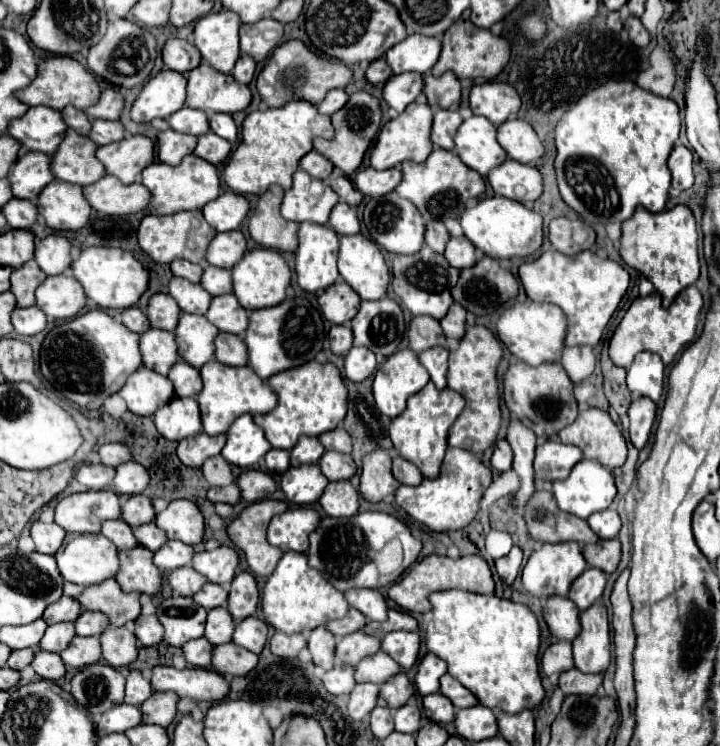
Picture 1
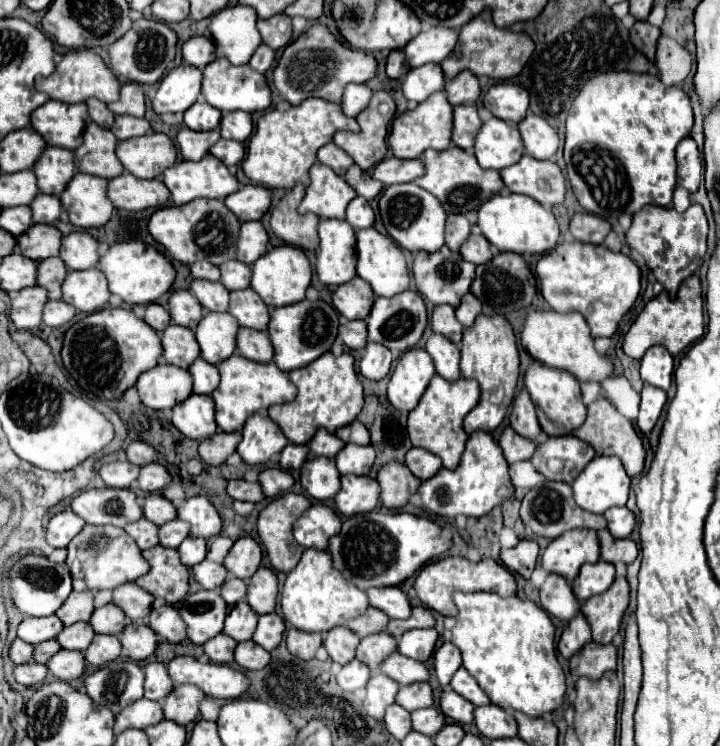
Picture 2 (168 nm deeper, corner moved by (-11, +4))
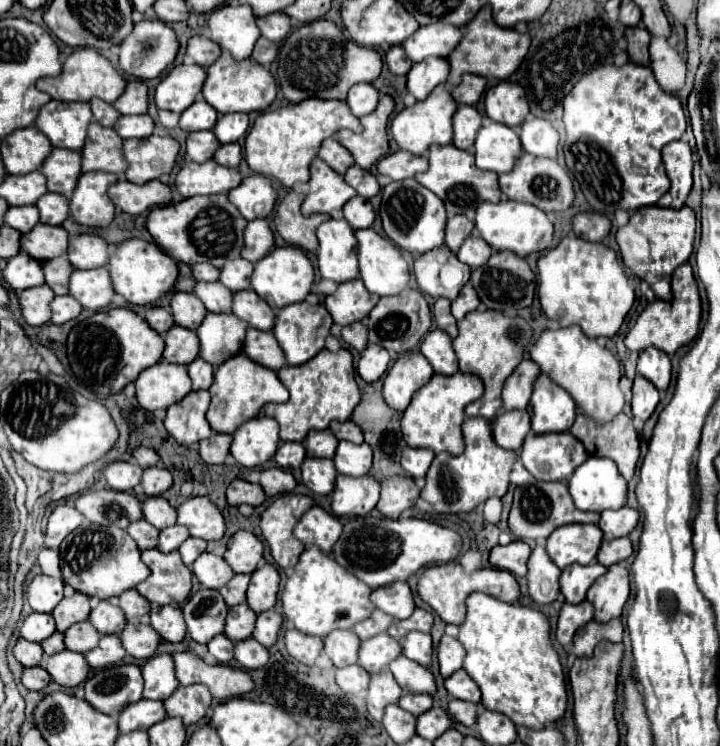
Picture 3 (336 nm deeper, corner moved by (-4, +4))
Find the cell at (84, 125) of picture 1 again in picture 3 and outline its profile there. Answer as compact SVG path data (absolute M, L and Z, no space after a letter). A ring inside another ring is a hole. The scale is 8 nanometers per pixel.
M93 98L91 100L91 110L93 110L93 118L103 124L103 126L113 126L117 120L119 120L119 112L113 108L113 104L109 102L103 102L99 98Z

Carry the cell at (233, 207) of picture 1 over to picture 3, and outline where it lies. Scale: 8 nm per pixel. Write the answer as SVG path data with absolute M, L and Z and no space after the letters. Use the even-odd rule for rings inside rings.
M247 176L243 182L229 190L229 200L241 210L247 220L267 218L277 202L277 192L269 178L265 176Z

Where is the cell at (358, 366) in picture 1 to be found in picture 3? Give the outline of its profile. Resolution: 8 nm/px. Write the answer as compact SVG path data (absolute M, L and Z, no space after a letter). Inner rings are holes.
M371 344L361 352L361 358L357 362L357 372L365 382L375 382L385 374L385 370L389 368L389 362L391 362L389 352L381 346Z

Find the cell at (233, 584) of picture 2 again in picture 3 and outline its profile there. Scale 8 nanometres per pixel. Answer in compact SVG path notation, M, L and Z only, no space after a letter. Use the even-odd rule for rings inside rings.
M235 574L233 580L219 590L223 594L227 606L235 606L235 604L245 602L245 592L247 592L249 578L251 578L249 574Z

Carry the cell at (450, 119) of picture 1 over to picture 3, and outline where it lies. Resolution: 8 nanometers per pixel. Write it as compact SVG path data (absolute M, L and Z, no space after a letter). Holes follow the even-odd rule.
M461 104L453 116L453 128L455 128L453 144L457 148L469 152L469 150L473 150L477 130L481 128L481 114L473 106Z

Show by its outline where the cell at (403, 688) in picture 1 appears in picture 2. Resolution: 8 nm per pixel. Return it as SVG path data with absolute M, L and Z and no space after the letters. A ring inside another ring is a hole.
M414 682L414 684L402 686L400 692L396 694L396 704L400 704L402 708L406 708L408 712L412 712L416 708L432 706L434 698L432 698L430 684L428 682Z

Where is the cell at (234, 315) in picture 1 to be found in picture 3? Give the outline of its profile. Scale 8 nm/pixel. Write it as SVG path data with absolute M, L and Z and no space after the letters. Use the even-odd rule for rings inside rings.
M241 290L233 298L233 314L245 320L251 328L271 330L275 322L275 310L255 294L255 290Z

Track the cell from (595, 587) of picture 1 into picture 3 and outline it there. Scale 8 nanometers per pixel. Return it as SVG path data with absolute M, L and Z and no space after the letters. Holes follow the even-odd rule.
M591 562L587 566L581 566L581 564L567 566L559 576L559 584L561 584L561 592L563 592L565 600L569 604L583 602L589 586L605 572L607 572L607 568L597 562Z

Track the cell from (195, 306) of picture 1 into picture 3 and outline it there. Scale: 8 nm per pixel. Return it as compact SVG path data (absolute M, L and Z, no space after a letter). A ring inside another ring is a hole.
M197 282L195 296L205 304L209 312L231 312L233 292L221 282Z

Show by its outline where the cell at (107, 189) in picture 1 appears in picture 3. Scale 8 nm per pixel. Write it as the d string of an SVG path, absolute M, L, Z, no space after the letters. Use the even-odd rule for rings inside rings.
M125 178L109 188L111 202L127 214L143 214L151 208L163 208L173 202L171 188L161 180L151 180L147 184L133 184Z

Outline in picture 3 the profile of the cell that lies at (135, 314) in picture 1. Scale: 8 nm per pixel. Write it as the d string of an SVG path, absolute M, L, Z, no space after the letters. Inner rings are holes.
M159 306L149 308L147 314L145 314L145 320L147 320L149 326L151 326L153 330L157 330L159 334L165 334L165 332L175 324L171 312L167 312L165 308L159 308Z

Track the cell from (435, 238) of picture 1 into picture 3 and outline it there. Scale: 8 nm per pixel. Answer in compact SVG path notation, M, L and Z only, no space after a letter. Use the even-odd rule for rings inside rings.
M453 216L447 220L445 244L449 246L449 250L453 250L453 254L459 252L461 244L471 234L471 230L473 230L473 222L467 220L467 216Z

